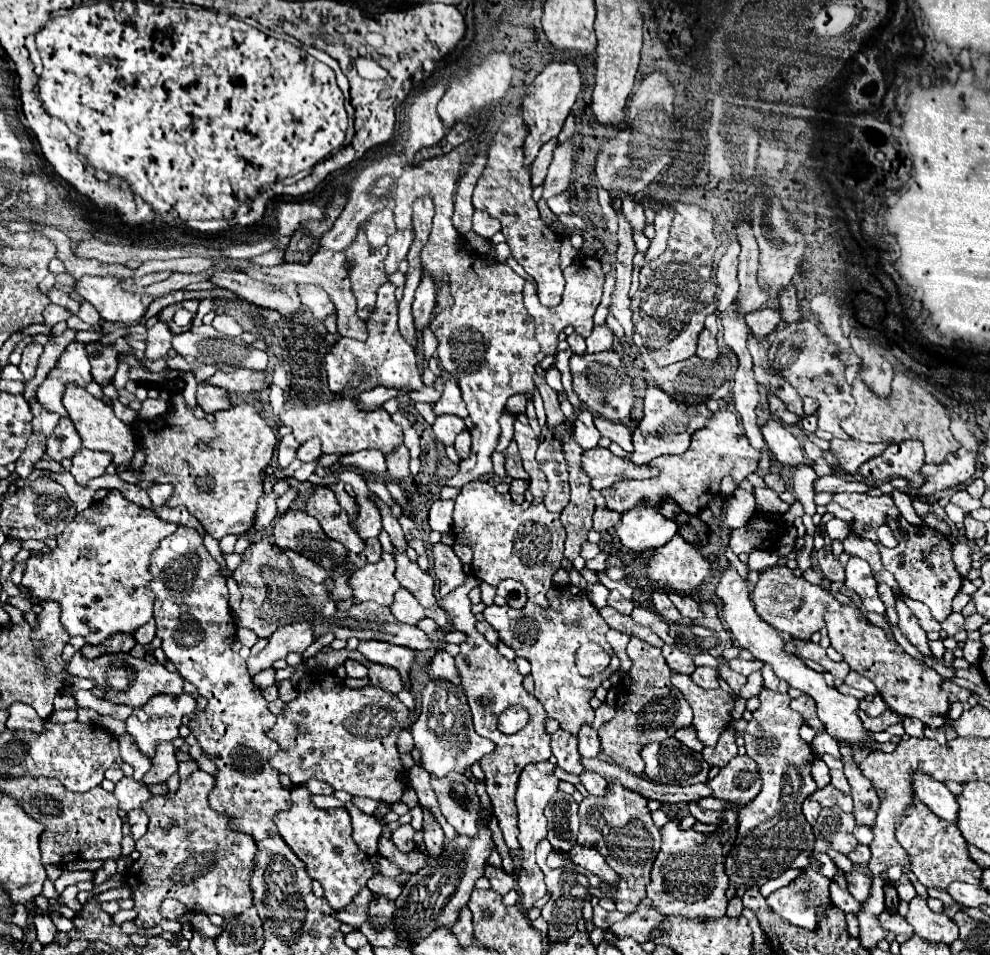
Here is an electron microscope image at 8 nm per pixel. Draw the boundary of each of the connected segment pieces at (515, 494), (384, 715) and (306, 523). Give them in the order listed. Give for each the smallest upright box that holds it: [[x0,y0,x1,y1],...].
[[509,480,527,504],[269,672,409,804],[273,510,351,572]]

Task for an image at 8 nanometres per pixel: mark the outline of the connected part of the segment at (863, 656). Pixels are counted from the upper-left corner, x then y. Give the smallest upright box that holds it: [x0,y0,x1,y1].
[825,606,949,730]

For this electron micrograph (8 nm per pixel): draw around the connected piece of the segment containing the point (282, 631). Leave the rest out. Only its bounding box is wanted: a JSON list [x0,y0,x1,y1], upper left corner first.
[247,624,313,676]

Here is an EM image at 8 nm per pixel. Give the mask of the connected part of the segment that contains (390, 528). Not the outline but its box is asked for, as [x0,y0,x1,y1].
[377,498,407,552]

